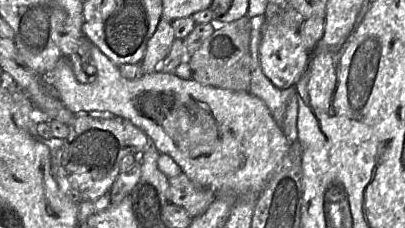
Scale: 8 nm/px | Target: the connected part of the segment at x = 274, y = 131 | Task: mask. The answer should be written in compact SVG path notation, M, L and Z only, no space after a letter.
M91 41L90 43L90 70L94 76L90 78L87 83L81 83L77 80L71 62L68 58L60 59L55 67L44 75L47 84L52 88L55 94L62 100L62 102L69 110L75 114L100 111L129 120L148 135L151 143L160 153L169 155L180 166L183 174L185 174L192 182L202 188L212 190L217 195L230 194L237 198L242 198L257 196L262 191L271 175L279 166L285 153L287 152L289 148L289 141L283 133L281 127L274 121L269 109L261 99L253 96L249 92L235 92L231 90L202 85L193 80L184 80L177 77L173 73L155 72L151 74L144 74L138 79L130 80L121 75L119 67L113 64L110 59L95 44L93 44Z

